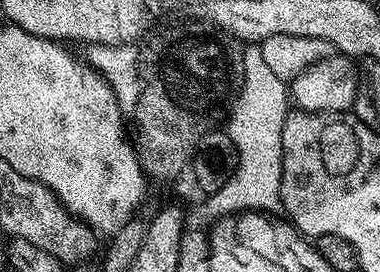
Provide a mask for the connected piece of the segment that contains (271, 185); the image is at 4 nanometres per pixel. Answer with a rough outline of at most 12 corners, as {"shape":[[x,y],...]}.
{"shape":[[244,51],[227,115],[233,178],[204,200],[210,219],[281,201],[286,83]]}

